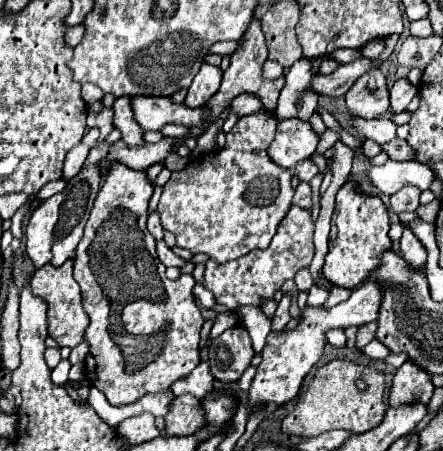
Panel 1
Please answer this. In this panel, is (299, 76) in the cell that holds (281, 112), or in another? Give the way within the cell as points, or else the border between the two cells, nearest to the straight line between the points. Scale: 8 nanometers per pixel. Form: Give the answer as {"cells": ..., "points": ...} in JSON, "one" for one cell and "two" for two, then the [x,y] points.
{"cells":"one","points":[[291,94]]}

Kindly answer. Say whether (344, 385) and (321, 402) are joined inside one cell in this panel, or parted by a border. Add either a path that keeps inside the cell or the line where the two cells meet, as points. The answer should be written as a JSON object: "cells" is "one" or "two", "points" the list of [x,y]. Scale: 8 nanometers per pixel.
{"cells":"one","points":[[330,389]]}

